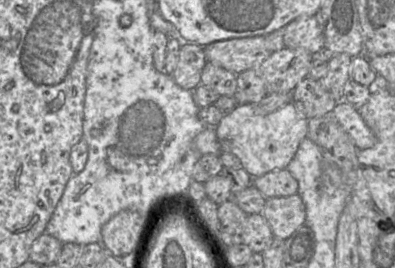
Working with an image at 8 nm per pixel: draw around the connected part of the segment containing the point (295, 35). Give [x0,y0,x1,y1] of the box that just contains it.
[284,16,323,54]

